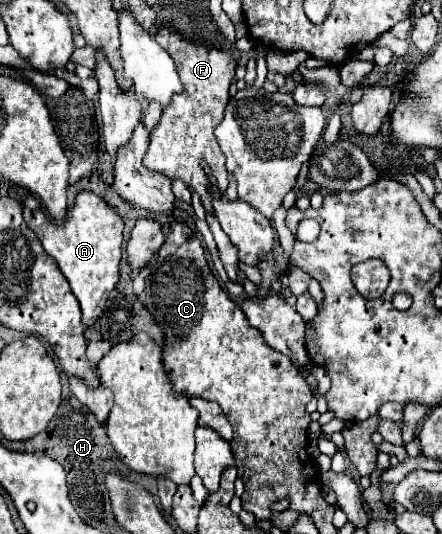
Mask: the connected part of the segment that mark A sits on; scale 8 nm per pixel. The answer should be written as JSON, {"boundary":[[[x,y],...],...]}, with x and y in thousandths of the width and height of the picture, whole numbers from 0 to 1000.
{"boundary":[[[210,360],[174,363],[170,390],[156,412],[120,416],[88,390],[52,390],[52,408],[93,449],[102,472],[129,491],[133,506],[152,521],[170,558],[183,569],[188,610],[210,610],[238,577],[247,547],[269,528],[269,487],[278,476],[278,408],[251,386],[242,386],[233,371],[215,367]]]}

